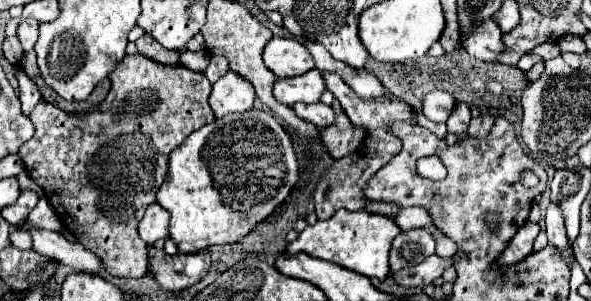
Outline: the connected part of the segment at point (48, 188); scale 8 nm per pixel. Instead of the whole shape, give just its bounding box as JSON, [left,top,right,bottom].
[18,54,214,278]

